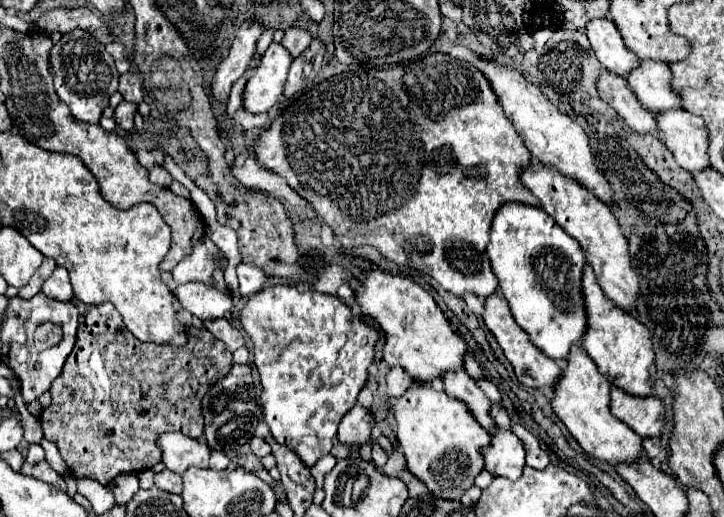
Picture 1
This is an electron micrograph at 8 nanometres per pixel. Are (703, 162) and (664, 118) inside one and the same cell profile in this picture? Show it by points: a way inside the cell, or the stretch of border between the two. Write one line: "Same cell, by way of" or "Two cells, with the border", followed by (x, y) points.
Same cell, by way of (695, 156), (686, 131)

